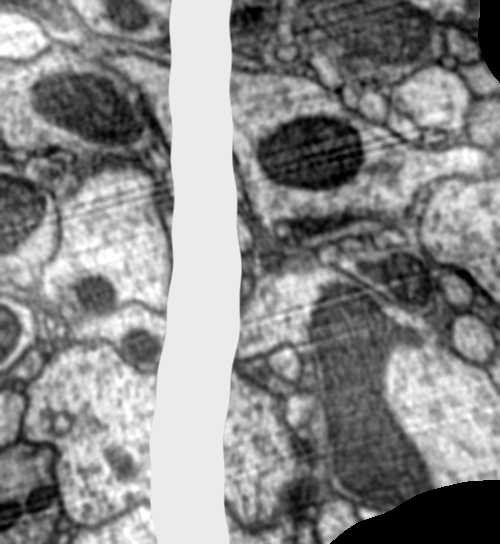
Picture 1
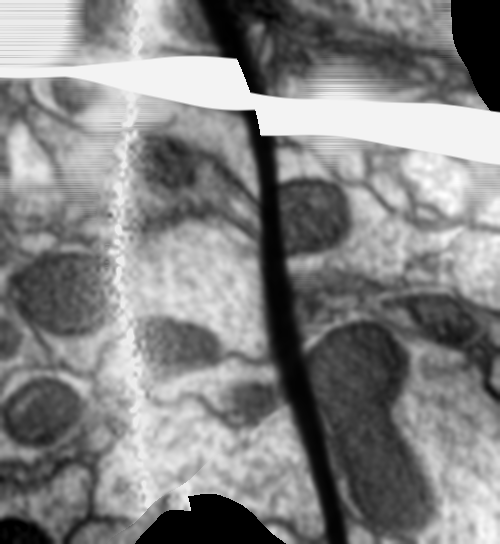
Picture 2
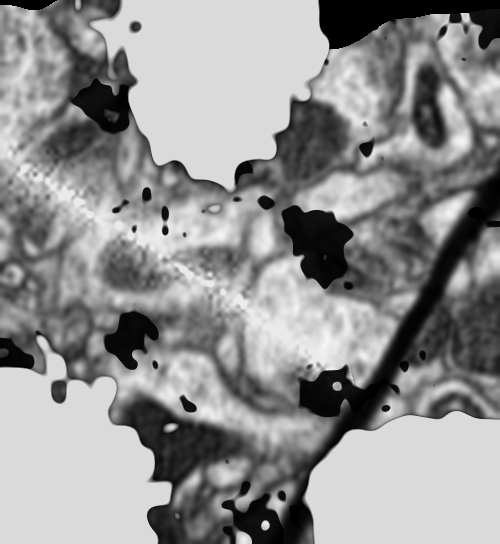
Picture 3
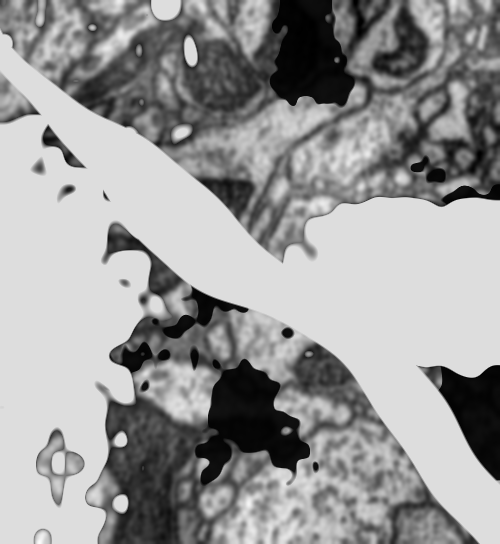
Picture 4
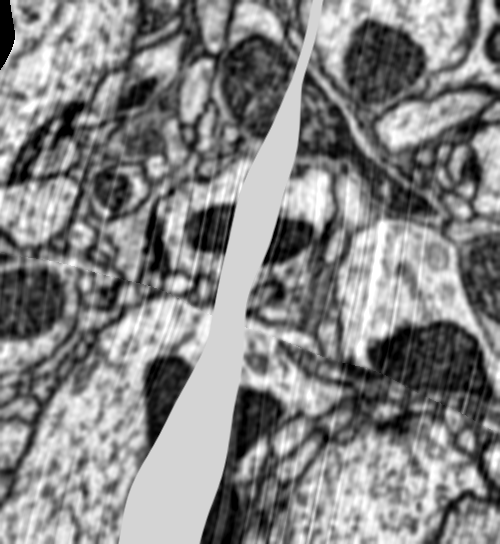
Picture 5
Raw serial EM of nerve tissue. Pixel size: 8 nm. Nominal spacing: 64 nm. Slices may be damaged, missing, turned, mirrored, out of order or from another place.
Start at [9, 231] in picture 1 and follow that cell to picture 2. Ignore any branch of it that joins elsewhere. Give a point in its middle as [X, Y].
[76, 299]

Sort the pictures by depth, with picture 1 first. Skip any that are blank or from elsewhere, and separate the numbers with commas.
1, 2, 4, 3, 5

